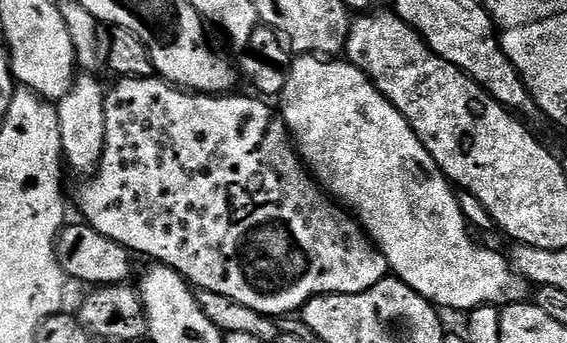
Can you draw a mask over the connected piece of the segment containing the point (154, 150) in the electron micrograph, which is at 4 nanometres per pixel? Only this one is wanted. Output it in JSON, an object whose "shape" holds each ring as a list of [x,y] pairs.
{"shape":[[[127,76],[116,81],[114,88],[108,89],[105,97],[107,132],[105,149],[89,180],[77,192],[77,208],[82,212],[84,223],[89,224],[99,234],[119,242],[138,257],[150,256],[150,261],[174,268],[194,289],[215,294],[227,294],[251,310],[259,310],[264,316],[285,318],[296,310],[304,309],[308,300],[316,296],[359,294],[390,275],[389,263],[382,252],[378,252],[364,228],[340,203],[334,202],[323,191],[303,163],[290,135],[285,121],[276,111],[268,108],[264,99],[238,94],[210,94],[182,90],[168,80],[151,76]]]}

